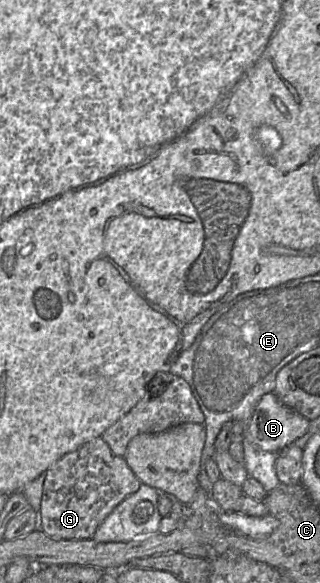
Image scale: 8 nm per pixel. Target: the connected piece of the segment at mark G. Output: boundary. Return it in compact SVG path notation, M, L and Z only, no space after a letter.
M101 437L92 439L61 457L47 470L39 528L56 541L92 539L113 509L140 486L141 482L122 456L114 454Z

